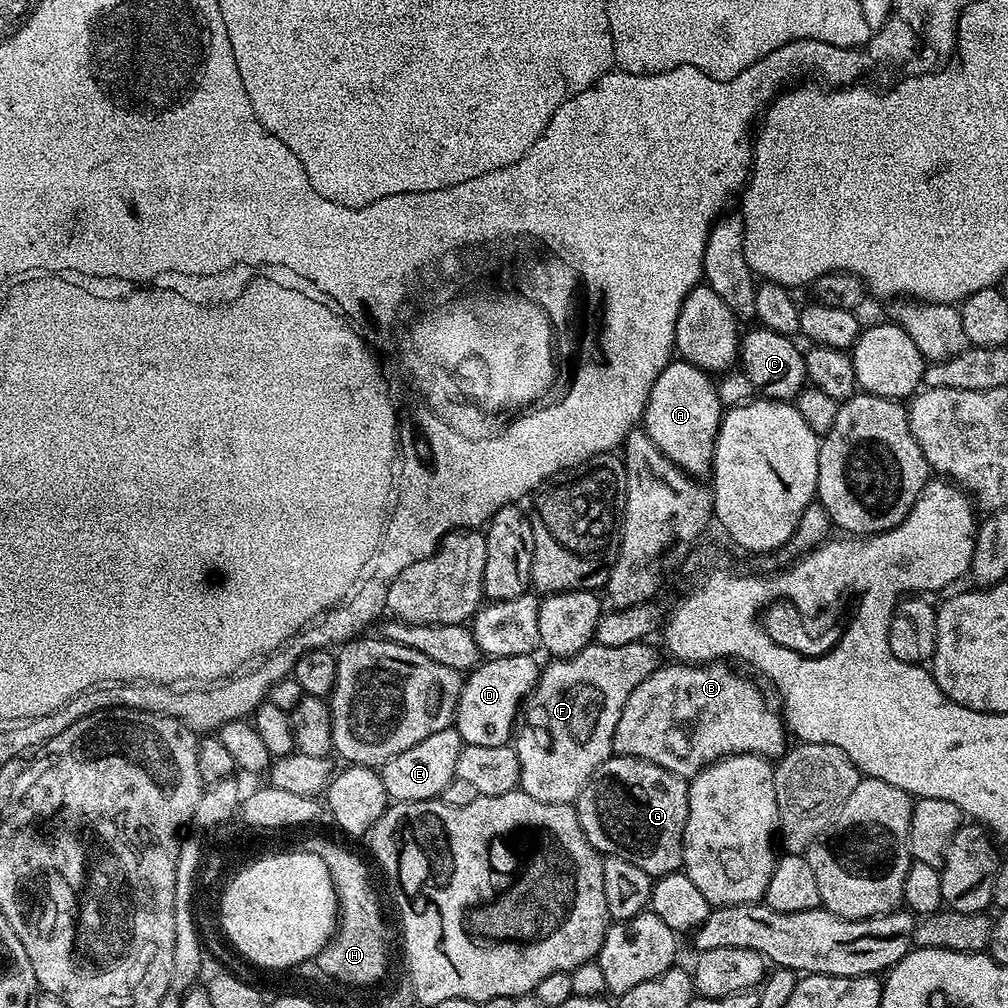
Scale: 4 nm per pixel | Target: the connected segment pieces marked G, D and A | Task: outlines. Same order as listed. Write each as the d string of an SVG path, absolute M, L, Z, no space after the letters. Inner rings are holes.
M615 754L601 762L577 794L574 807L582 834L604 856L626 858L653 878L681 871L689 781L654 762Z
M493 656L476 665L463 677L456 703L454 727L461 741L470 746L502 746L513 739L521 704L540 677L537 657Z
M679 358L669 362L652 383L642 417L642 431L684 472L704 478L712 471L716 432L720 428L722 405L709 373Z

